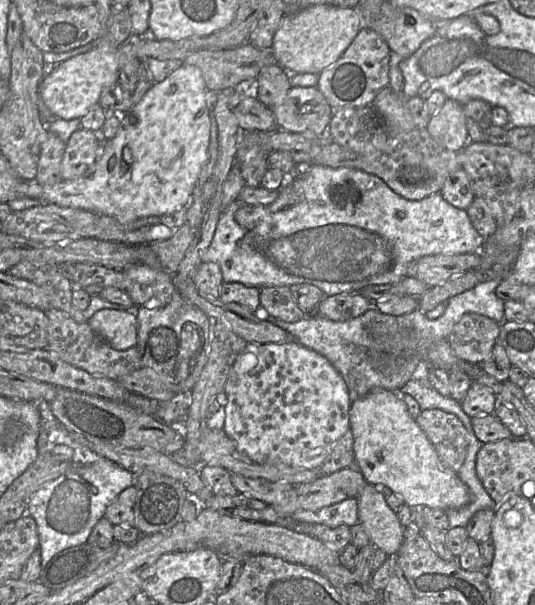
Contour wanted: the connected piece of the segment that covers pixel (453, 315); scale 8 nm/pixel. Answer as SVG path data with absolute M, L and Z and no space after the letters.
M501 277L485 280L428 311L425 316L435 321L425 323L425 331L428 331L429 334L423 338L447 340L454 325L463 315L469 313L486 316L499 324L506 321L504 301L495 293L502 280Z

